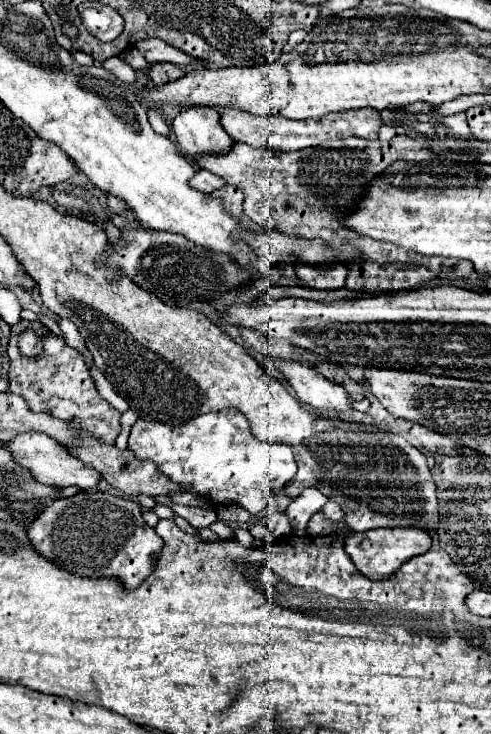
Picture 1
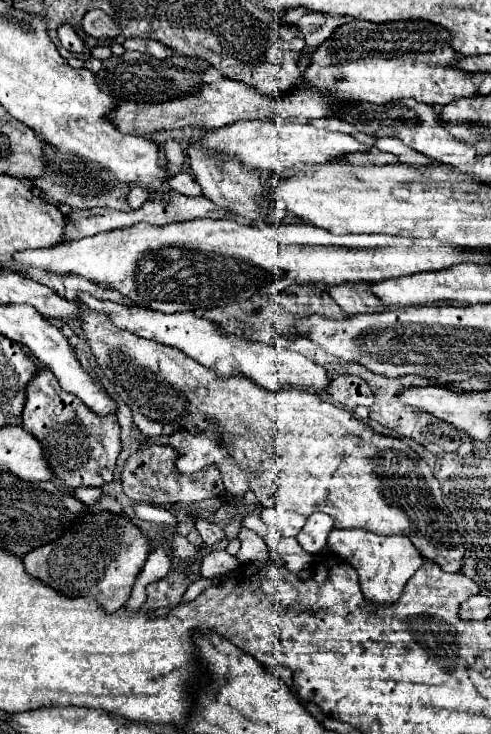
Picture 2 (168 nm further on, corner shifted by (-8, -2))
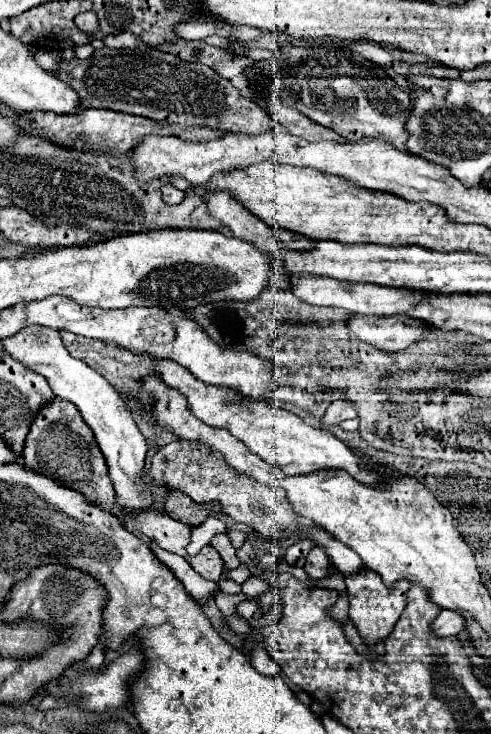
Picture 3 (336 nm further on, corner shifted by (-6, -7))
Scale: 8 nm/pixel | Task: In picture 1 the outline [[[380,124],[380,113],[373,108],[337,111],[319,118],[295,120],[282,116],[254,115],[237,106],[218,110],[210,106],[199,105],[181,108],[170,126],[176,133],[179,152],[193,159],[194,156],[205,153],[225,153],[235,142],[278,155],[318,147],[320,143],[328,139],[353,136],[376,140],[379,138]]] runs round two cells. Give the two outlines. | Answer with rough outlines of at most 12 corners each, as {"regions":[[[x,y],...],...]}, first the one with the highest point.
{"regions":[[[181,108],[171,122],[189,159],[225,153],[235,143],[220,110]],[[363,108],[295,120],[220,110],[234,142],[278,155],[328,139],[379,138]]]}

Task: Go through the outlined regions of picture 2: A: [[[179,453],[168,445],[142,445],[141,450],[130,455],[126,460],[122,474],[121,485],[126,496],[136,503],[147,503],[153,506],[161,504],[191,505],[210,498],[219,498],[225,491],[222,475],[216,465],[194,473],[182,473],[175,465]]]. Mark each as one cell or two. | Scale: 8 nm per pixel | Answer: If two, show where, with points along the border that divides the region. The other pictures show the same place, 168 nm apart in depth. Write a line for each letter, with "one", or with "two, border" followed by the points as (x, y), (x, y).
A: one

